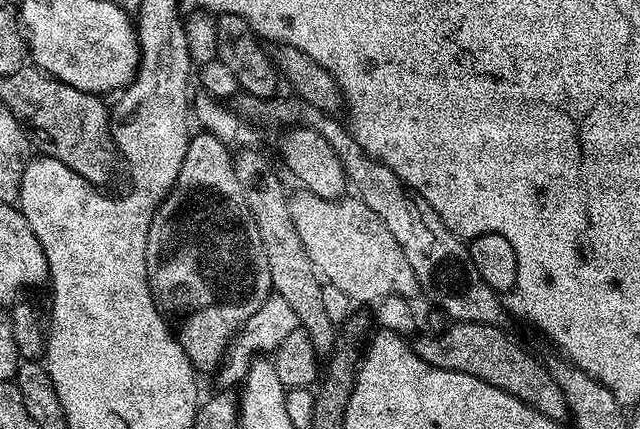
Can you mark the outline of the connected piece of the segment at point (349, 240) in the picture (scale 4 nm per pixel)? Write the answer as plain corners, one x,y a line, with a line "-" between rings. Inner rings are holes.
305,189
299,190
299,195
289,196
292,223
300,235
300,241
307,251
308,257
314,263
316,272
321,273
336,289
344,289
344,293
355,304
381,301
389,295
413,297
419,294
420,288
416,281
416,273
412,273
412,265
408,265
408,257
404,257
404,249
392,237
388,225
368,209
357,197
341,199
325,199
316,197

